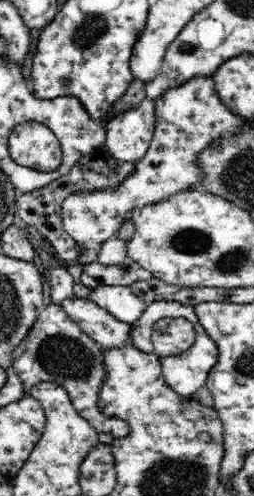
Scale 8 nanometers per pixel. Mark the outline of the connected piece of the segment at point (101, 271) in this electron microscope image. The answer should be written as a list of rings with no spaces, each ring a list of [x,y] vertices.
[[[127,256],[121,264],[113,266],[102,265],[98,260],[85,265],[83,272],[81,272],[80,283],[90,289],[103,285],[130,286],[151,277],[151,272],[141,268],[132,258]]]

